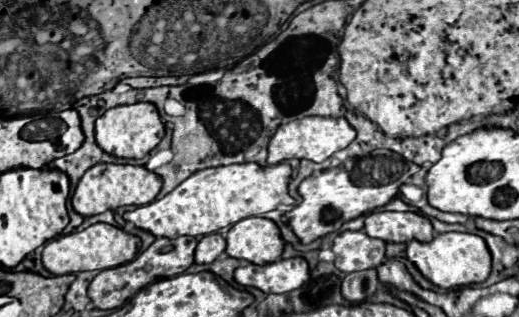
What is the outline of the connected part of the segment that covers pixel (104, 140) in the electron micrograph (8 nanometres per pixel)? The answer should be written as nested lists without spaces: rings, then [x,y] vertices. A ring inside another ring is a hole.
[[[147,101],[107,109],[95,121],[97,145],[119,159],[141,159],[149,155],[159,145],[163,135],[165,135],[165,127],[161,123],[159,111],[153,103],[147,103]]]

